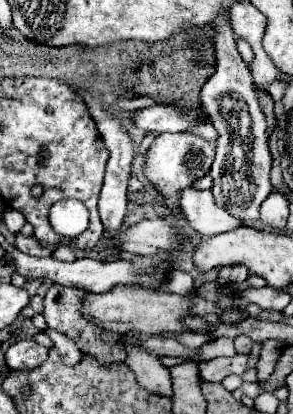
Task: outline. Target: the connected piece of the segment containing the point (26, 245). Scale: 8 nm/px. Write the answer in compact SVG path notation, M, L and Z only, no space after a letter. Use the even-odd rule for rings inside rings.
M16 233L16 247L22 253L34 255L34 257L48 257L48 255L52 255L52 249L50 247L44 247L42 243L38 243L38 239L24 237L22 233Z

